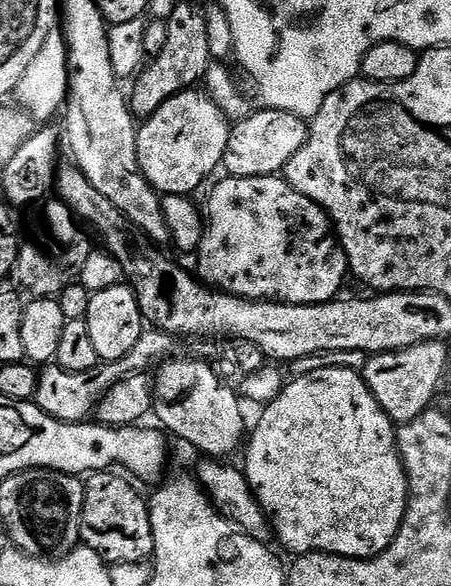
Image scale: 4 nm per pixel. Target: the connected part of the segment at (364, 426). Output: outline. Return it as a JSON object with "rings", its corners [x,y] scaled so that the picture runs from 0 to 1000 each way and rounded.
{"rings":[[[710,630],[672,637],[647,645],[652,650],[630,659],[623,672],[594,686],[570,718],[570,727],[559,727],[548,746],[552,768],[543,773],[539,805],[552,821],[557,838],[565,845],[579,874],[588,877],[601,910],[608,918],[623,922],[623,930],[647,947],[678,944],[741,944],[745,951],[787,951],[816,954],[838,951],[876,920],[885,899],[898,884],[898,867],[907,857],[905,814],[898,809],[898,794],[889,788],[889,773],[880,768],[880,732],[876,722],[840,695],[831,674],[814,660],[807,642],[787,630]]]}

